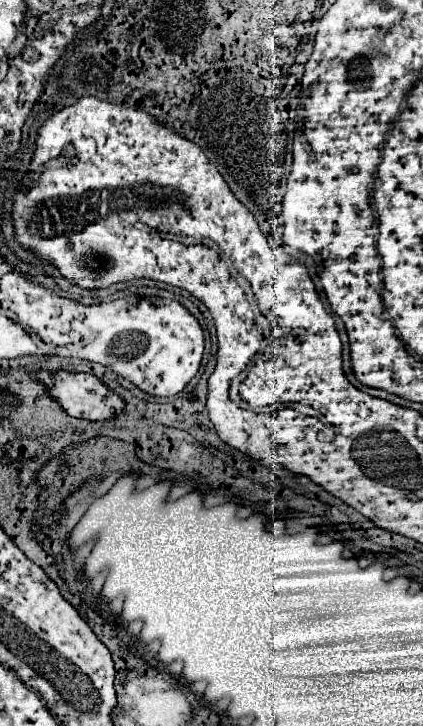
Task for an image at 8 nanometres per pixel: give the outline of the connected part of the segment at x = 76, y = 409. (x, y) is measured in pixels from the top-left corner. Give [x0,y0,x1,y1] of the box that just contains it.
[37,371,125,421]

